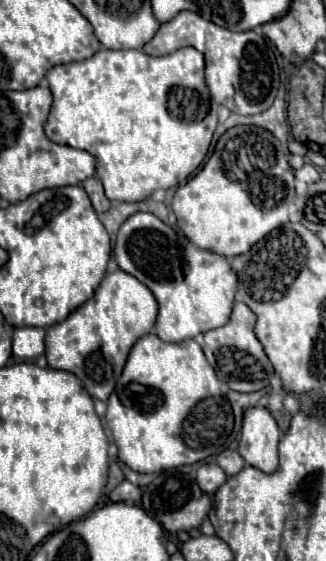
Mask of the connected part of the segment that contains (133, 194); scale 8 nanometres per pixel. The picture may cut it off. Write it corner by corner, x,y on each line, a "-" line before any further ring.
182,47
170,55
164,57
152,57
146,55
144,51
138,49
128,49
128,51
112,51
112,49
100,49
96,51
90,59
80,61
80,63
64,63
64,65
56,65
46,73
46,79
50,83
50,91
54,95
54,103
50,109
50,117
44,125
46,137
58,145
70,145
76,149
84,149
90,155
96,157
96,177
102,181
106,197
110,201
142,201
146,199
150,193
154,193
156,189
170,189
176,185
182,185
196,169
198,165
204,161
208,147
210,147
210,139
212,133
216,129
216,121
214,123
204,123
206,115
210,113
210,93
208,87
204,83
204,55
200,51
196,51
194,47

